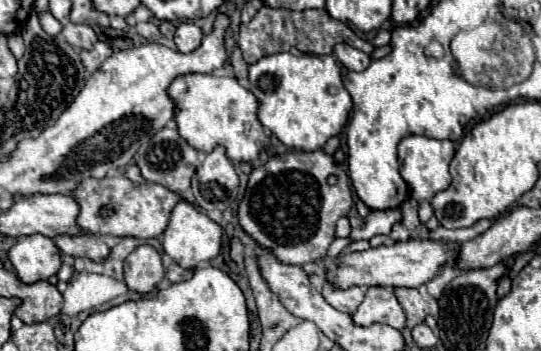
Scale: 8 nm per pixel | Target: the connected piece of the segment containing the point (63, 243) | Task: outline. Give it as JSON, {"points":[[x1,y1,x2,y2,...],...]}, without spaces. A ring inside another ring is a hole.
{"points":[[81,230,73,236,57,236,55,244,63,254,69,254,73,258,87,256,91,260,105,260,109,254,109,246,101,242,99,236,93,236]]}

